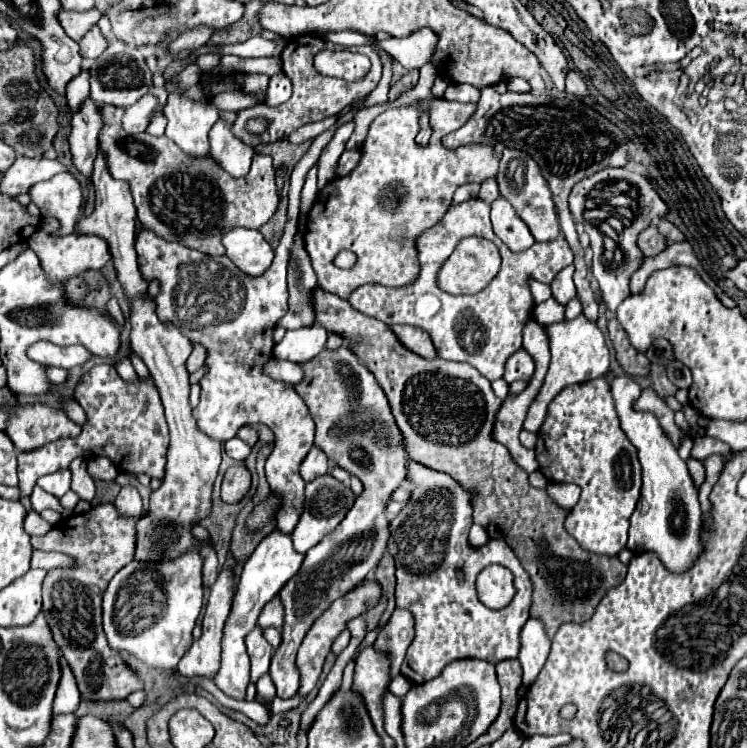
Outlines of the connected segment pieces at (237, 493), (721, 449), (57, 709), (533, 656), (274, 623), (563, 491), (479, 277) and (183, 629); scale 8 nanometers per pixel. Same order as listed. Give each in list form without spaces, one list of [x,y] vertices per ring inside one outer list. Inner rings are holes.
[[[244,464],[228,468],[222,482],[222,500],[228,504],[240,502],[250,490],[250,482],[252,482],[252,476]]]
[[[704,436],[704,438],[694,438],[694,446],[692,446],[690,456],[698,458],[698,460],[704,460],[710,454],[728,454],[728,452],[730,452],[730,446],[726,442]]]
[[[62,658],[62,680],[54,698],[54,714],[72,714],[80,706],[80,692],[76,688],[72,670],[66,666],[66,660]]]
[[[532,618],[526,622],[524,632],[522,632],[522,648],[520,648],[520,664],[524,668],[524,684],[530,686],[540,670],[532,670],[532,668],[542,668],[548,652],[550,652],[552,640],[546,634],[546,628],[542,624],[540,618]]]
[[[274,596],[274,600],[270,600],[266,604],[266,608],[262,608],[262,612],[258,616],[258,626],[260,628],[282,628],[282,600],[280,600],[280,596]]]
[[[550,483],[546,491],[559,507],[566,510],[576,505],[581,494],[581,488],[572,483]]]
[[[464,238],[438,274],[438,286],[450,294],[476,294],[498,274],[500,254],[494,242]]]
[[[198,540],[194,548],[188,548],[178,560],[162,560],[160,564],[154,562],[130,562],[126,564],[108,584],[104,592],[104,632],[110,642],[110,648],[114,650],[128,650],[132,656],[144,660],[152,668],[164,668],[174,670],[180,662],[182,654],[192,644],[192,630],[196,624],[196,618],[202,610],[202,598],[204,598],[204,586],[202,586],[202,554],[200,550],[204,546],[214,546],[214,540]]]

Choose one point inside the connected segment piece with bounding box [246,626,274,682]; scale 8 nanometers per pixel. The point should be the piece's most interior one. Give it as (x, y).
(259, 650)

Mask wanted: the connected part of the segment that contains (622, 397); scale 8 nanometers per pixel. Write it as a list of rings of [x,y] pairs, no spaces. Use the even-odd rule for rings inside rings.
[[[614,376],[610,380],[614,408],[620,420],[620,428],[628,436],[628,440],[636,446],[638,458],[642,464],[642,496],[638,506],[630,518],[630,532],[628,532],[628,548],[632,552],[646,552],[652,550],[660,556],[660,560],[672,572],[684,572],[694,564],[698,558],[702,544],[700,544],[700,502],[698,502],[698,488],[694,486],[686,462],[678,456],[678,448],[662,430],[658,418],[652,412],[640,410],[636,412],[632,404],[640,396],[640,386],[628,376]]]

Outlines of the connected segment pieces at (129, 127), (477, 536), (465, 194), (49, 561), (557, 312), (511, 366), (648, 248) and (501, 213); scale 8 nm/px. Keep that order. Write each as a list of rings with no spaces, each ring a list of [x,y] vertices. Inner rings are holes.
[[[152,94],[142,96],[136,104],[126,108],[126,114],[122,118],[126,132],[144,132],[150,124],[150,114],[156,108],[156,98]]]
[[[474,524],[469,531],[469,542],[474,547],[481,547],[482,544],[488,542],[488,536],[486,536],[486,530],[478,524]]]
[[[464,184],[456,190],[454,194],[454,202],[452,204],[460,204],[462,200],[470,200],[470,198],[476,198],[478,196],[478,190],[480,190],[480,184]]]
[[[34,550],[32,556],[32,568],[44,568],[44,570],[52,570],[52,568],[74,568],[76,560],[68,554],[58,554],[58,552],[40,552]]]
[[[546,300],[542,304],[536,304],[536,322],[538,324],[554,324],[564,320],[564,306],[560,306],[556,300]]]
[[[518,350],[514,352],[508,362],[506,362],[506,372],[504,372],[504,380],[510,384],[514,380],[530,380],[534,374],[534,360],[530,358],[530,354],[526,350]]]
[[[648,226],[638,238],[638,246],[646,256],[656,256],[668,246],[668,240],[658,232],[656,226]]]
[[[498,196],[492,204],[492,226],[512,252],[528,250],[536,242],[524,220],[520,220],[518,212],[514,212],[514,206],[504,196]]]

